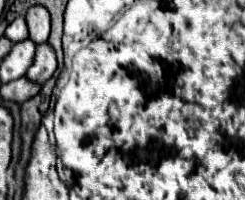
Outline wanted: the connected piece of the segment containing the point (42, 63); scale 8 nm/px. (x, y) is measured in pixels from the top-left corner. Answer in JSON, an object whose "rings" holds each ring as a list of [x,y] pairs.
{"rings":[[[38,45],[36,47],[36,59],[34,59],[34,65],[28,69],[26,77],[32,81],[32,83],[38,83],[38,85],[44,85],[52,73],[56,71],[56,55],[54,51],[50,49],[50,45]]]}

